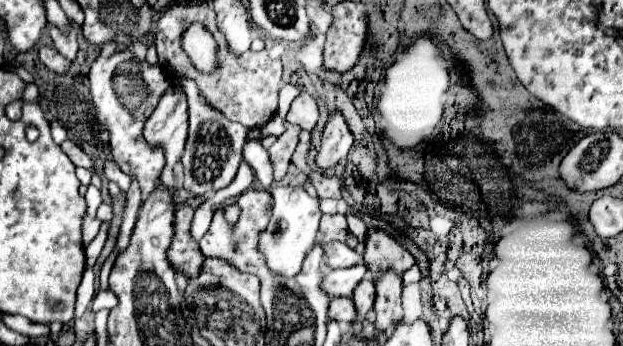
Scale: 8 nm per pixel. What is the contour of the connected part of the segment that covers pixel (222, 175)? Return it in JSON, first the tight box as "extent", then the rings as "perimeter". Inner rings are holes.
{"extent":[174,76,248,196],"perimeter":[[[178,76],[174,80],[176,80],[176,86],[182,86],[182,90],[188,96],[188,116],[190,116],[188,118],[190,122],[188,142],[186,142],[186,150],[182,156],[184,188],[194,196],[204,196],[212,190],[226,188],[238,172],[238,164],[242,160],[242,146],[248,136],[248,128],[238,122],[230,122],[218,110],[204,104],[194,80],[186,80],[184,76]]]}

